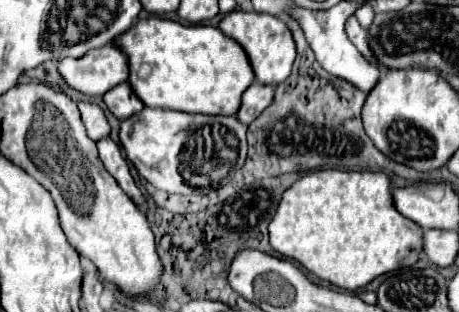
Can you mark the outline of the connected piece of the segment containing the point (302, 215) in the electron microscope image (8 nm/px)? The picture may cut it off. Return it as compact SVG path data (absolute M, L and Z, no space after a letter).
M324 168L304 174L282 194L278 210L268 224L268 232L276 252L300 262L320 280L346 290L362 288L384 272L416 264L422 250L422 228L398 214L392 204L390 178L384 172L344 172Z

